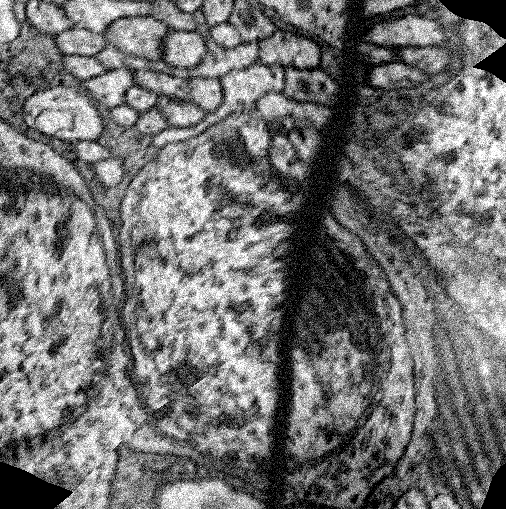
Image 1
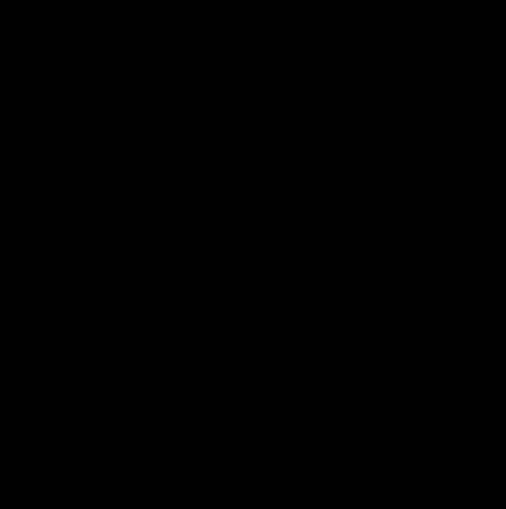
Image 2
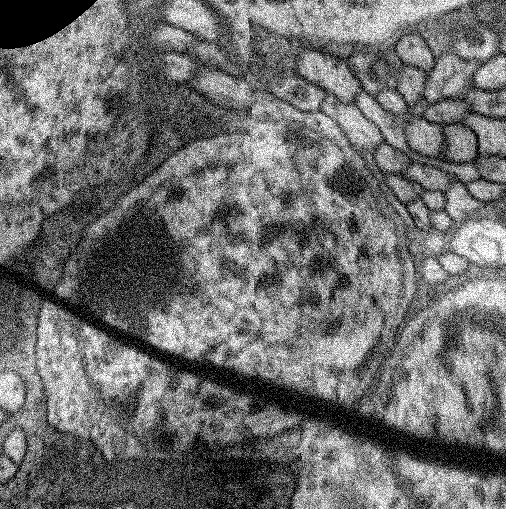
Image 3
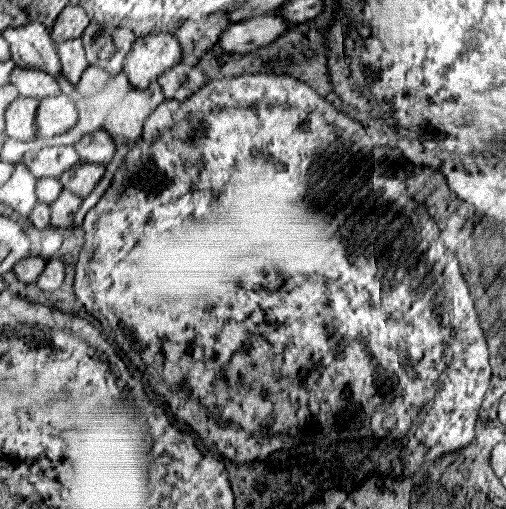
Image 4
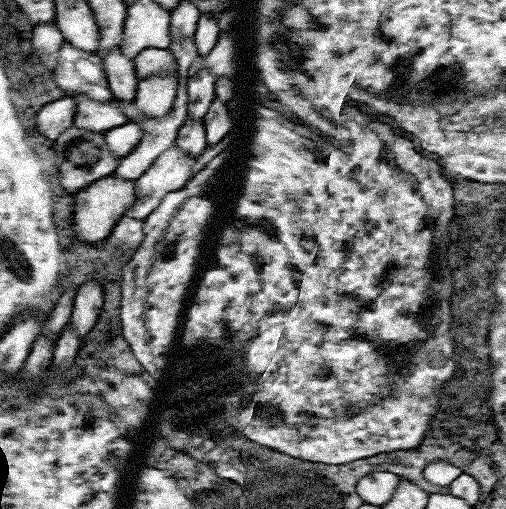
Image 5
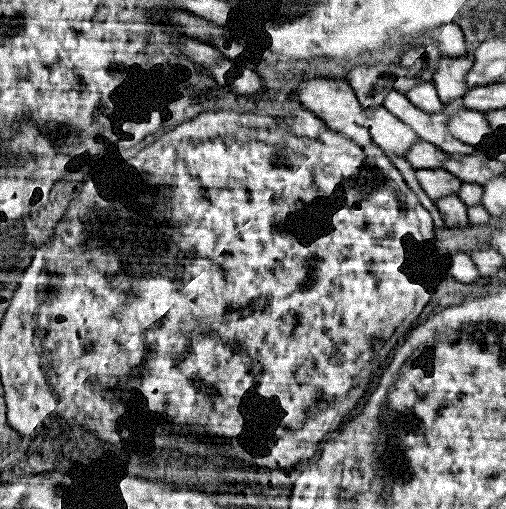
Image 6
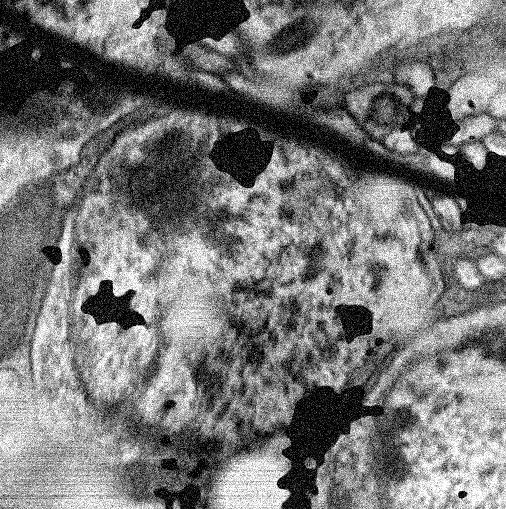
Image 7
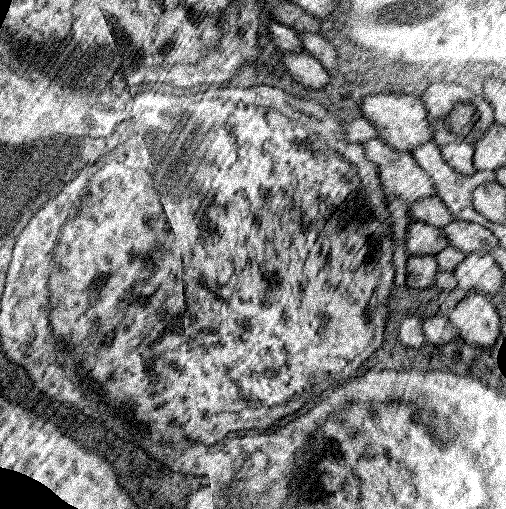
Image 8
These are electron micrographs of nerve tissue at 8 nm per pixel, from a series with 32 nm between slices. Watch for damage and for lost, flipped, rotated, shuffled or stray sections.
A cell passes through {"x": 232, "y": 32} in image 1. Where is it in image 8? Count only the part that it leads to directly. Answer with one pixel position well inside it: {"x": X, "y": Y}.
{"x": 459, "y": 156}

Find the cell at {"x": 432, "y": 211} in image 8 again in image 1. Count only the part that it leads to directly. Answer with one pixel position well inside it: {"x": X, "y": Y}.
{"x": 206, "y": 94}

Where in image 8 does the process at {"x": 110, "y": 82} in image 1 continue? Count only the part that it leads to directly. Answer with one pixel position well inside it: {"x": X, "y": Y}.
{"x": 478, "y": 272}

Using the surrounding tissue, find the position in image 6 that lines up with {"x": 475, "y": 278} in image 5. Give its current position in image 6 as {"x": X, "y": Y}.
{"x": 196, "y": 475}

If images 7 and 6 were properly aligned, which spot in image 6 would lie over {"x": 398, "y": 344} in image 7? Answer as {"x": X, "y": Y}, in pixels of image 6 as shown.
{"x": 398, "y": 341}

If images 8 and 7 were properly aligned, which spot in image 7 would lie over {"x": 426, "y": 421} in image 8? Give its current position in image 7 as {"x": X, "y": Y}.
{"x": 498, "y": 349}

